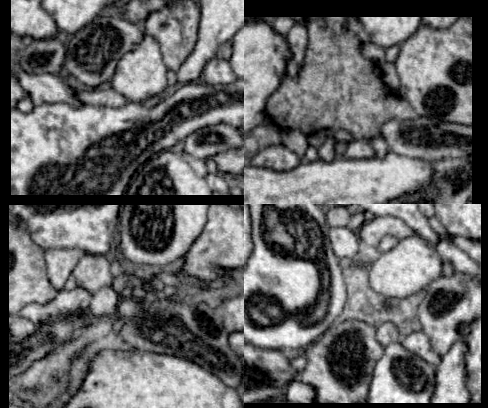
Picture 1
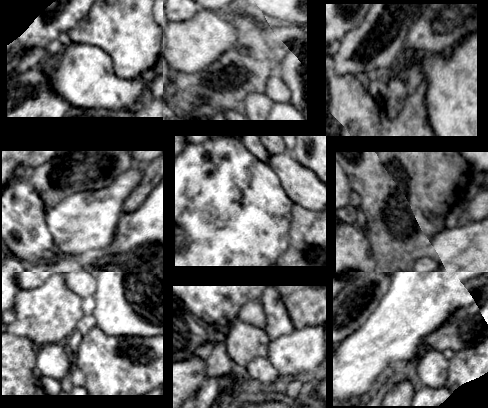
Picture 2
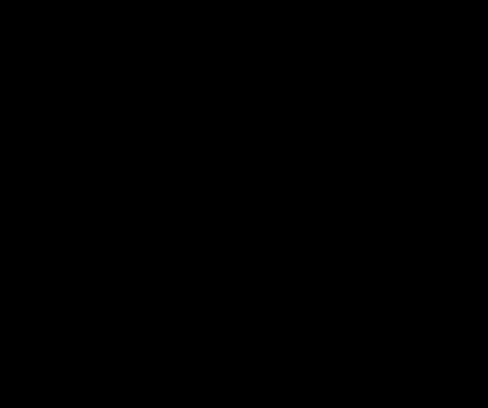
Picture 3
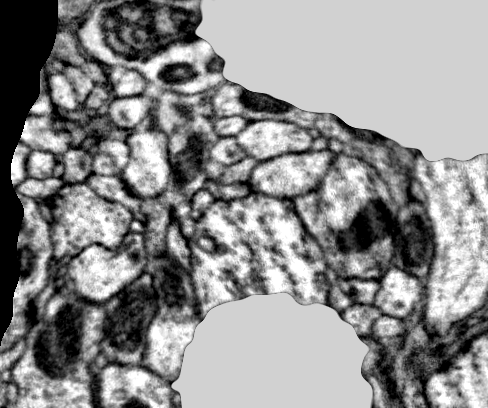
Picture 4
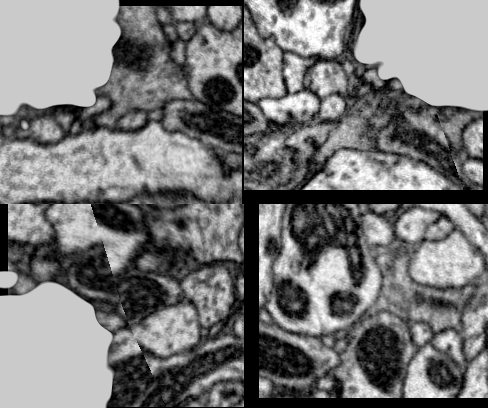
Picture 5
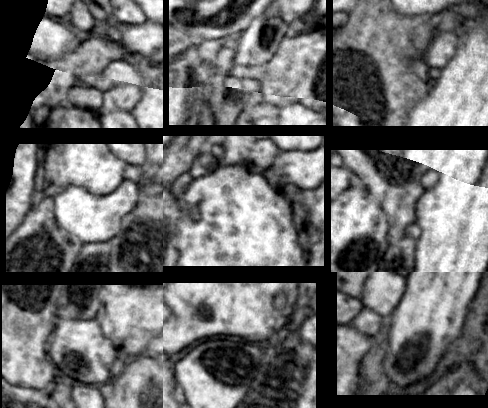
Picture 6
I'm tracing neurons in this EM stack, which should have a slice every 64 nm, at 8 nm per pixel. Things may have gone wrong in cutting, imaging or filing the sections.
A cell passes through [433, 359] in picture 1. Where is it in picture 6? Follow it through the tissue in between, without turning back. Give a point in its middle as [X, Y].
[265, 116]

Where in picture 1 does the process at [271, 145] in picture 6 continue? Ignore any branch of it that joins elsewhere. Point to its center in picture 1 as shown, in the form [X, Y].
[453, 303]

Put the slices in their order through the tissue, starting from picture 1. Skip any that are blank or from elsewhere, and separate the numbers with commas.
1, 5, 2, 4, 6

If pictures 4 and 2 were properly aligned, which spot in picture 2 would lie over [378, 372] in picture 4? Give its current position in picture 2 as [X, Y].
[223, 399]

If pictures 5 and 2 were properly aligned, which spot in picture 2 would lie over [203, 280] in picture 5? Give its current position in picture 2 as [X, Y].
[15, 196]

